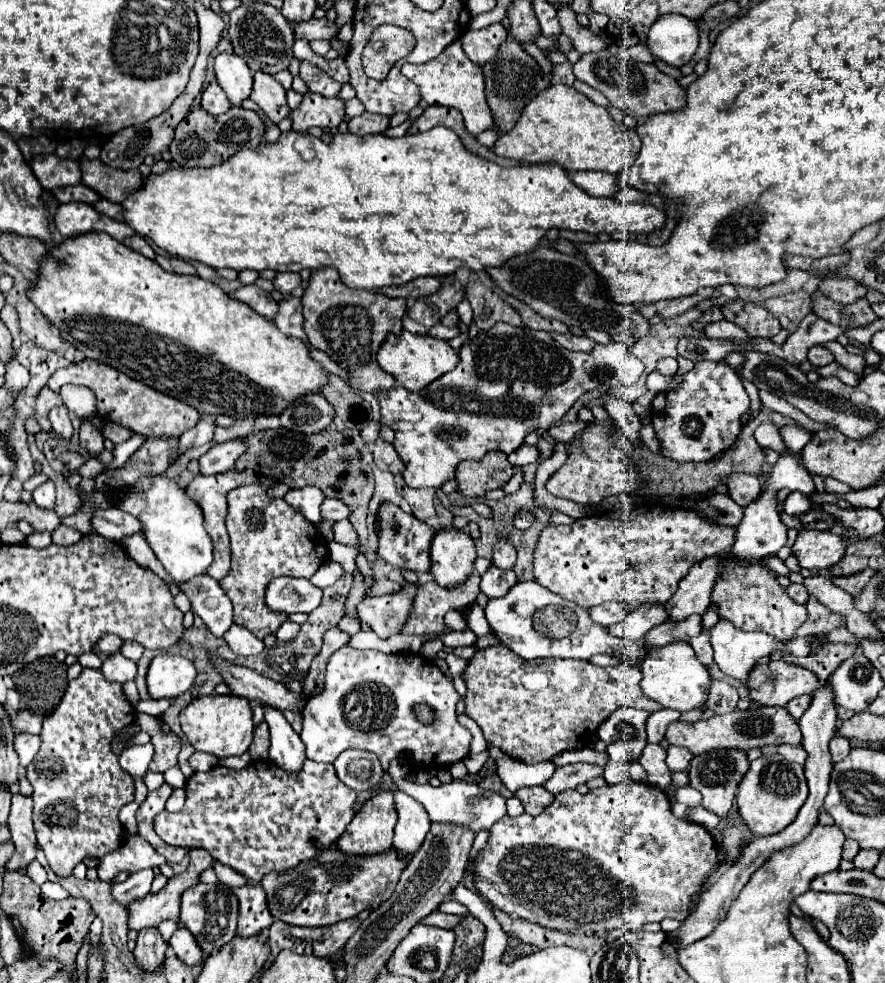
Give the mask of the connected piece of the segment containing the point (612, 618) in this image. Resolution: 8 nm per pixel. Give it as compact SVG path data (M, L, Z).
M604 602L600 606L588 608L588 614L590 614L592 622L596 622L600 626L610 626L610 624L624 620L626 610L624 610L624 606L620 606L620 602Z

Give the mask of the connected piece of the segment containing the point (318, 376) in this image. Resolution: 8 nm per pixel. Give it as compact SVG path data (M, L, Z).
M108 234L66 238L48 252L40 268L40 280L34 282L28 296L62 330L64 340L86 352L86 358L118 368L130 378L190 404L200 414L226 414L232 418L280 416L294 400L328 384L326 368L310 356L308 346L300 338L282 334L272 320L230 298L220 286L200 276L166 272L158 262L108 238Z

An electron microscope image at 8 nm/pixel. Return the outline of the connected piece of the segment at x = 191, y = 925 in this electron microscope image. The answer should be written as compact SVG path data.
M196 884L182 894L180 924L188 928L204 954L218 952L236 936L236 918L238 918L238 898L230 888L222 884Z

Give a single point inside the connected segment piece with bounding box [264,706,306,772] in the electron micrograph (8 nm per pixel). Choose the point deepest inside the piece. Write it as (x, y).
(286, 750)

